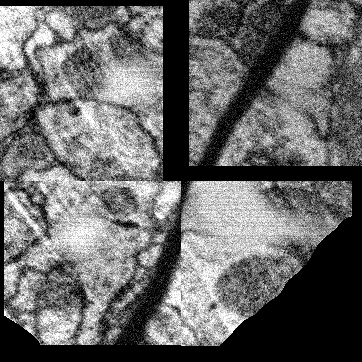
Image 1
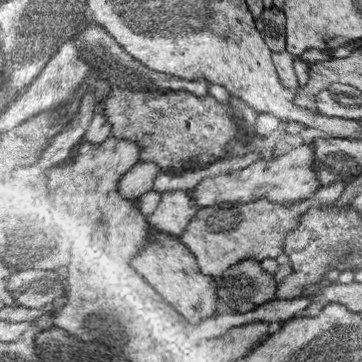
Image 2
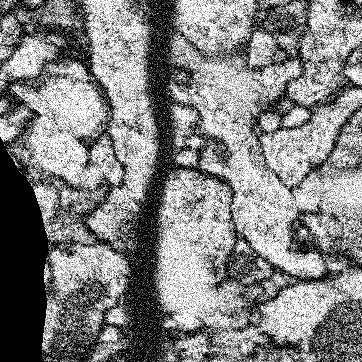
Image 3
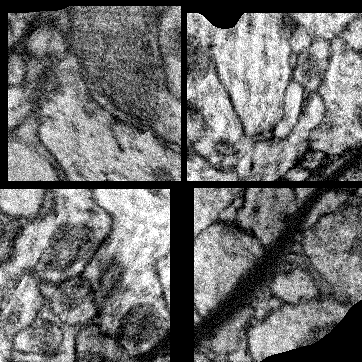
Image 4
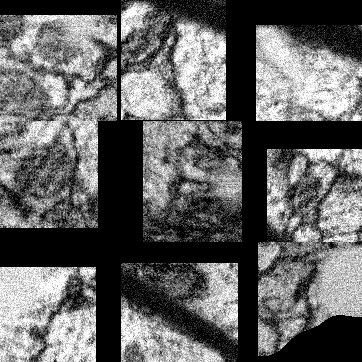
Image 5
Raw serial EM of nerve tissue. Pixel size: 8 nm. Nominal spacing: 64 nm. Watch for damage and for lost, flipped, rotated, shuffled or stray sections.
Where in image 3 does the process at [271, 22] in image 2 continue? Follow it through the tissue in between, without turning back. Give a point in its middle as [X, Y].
[288, 24]

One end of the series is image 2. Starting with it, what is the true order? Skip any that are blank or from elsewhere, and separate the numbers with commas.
2, 1, 5, 4, 3

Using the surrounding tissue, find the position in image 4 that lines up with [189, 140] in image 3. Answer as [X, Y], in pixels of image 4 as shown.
[229, 199]

